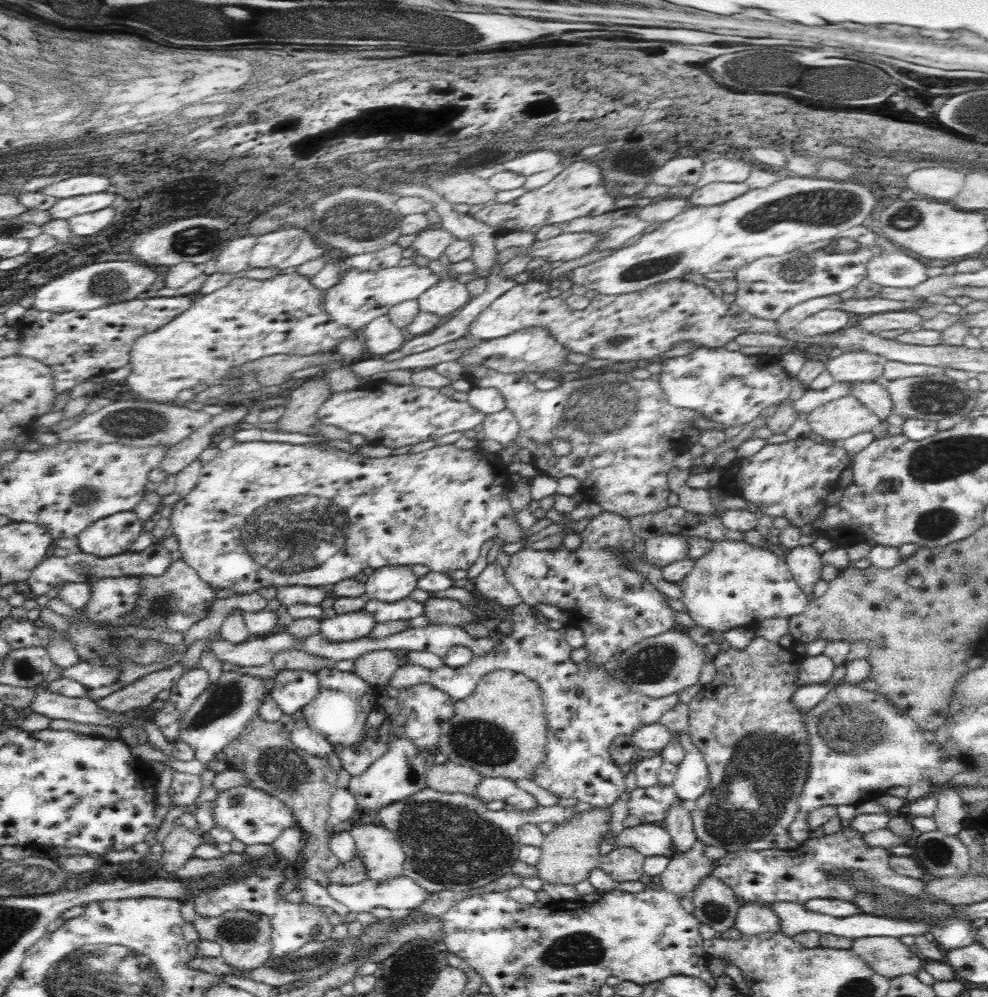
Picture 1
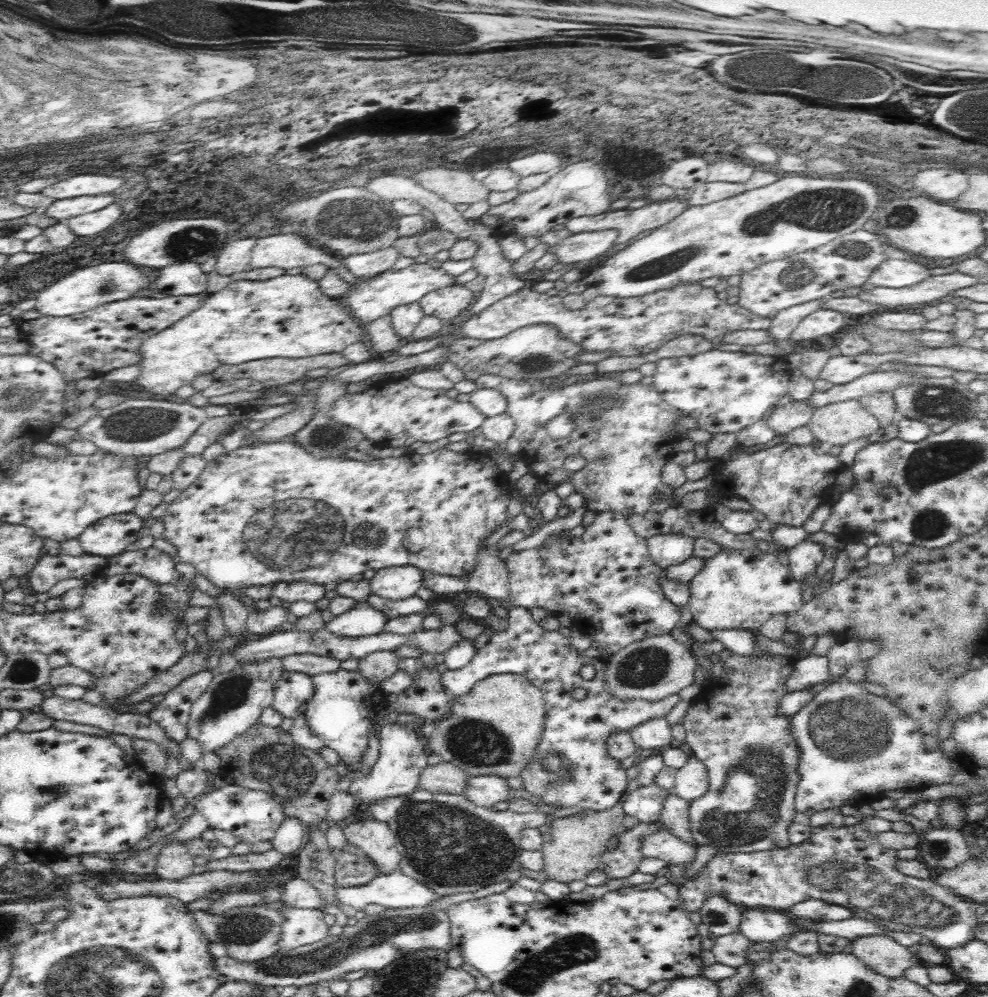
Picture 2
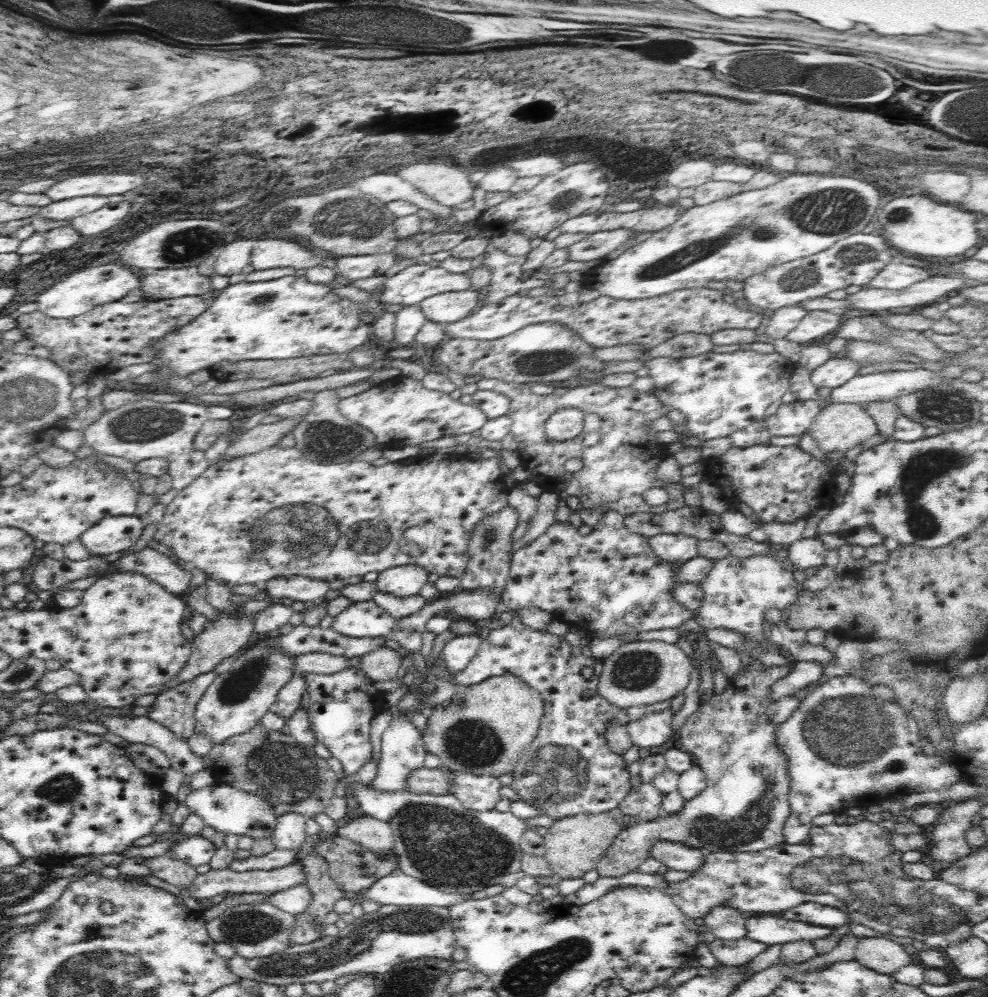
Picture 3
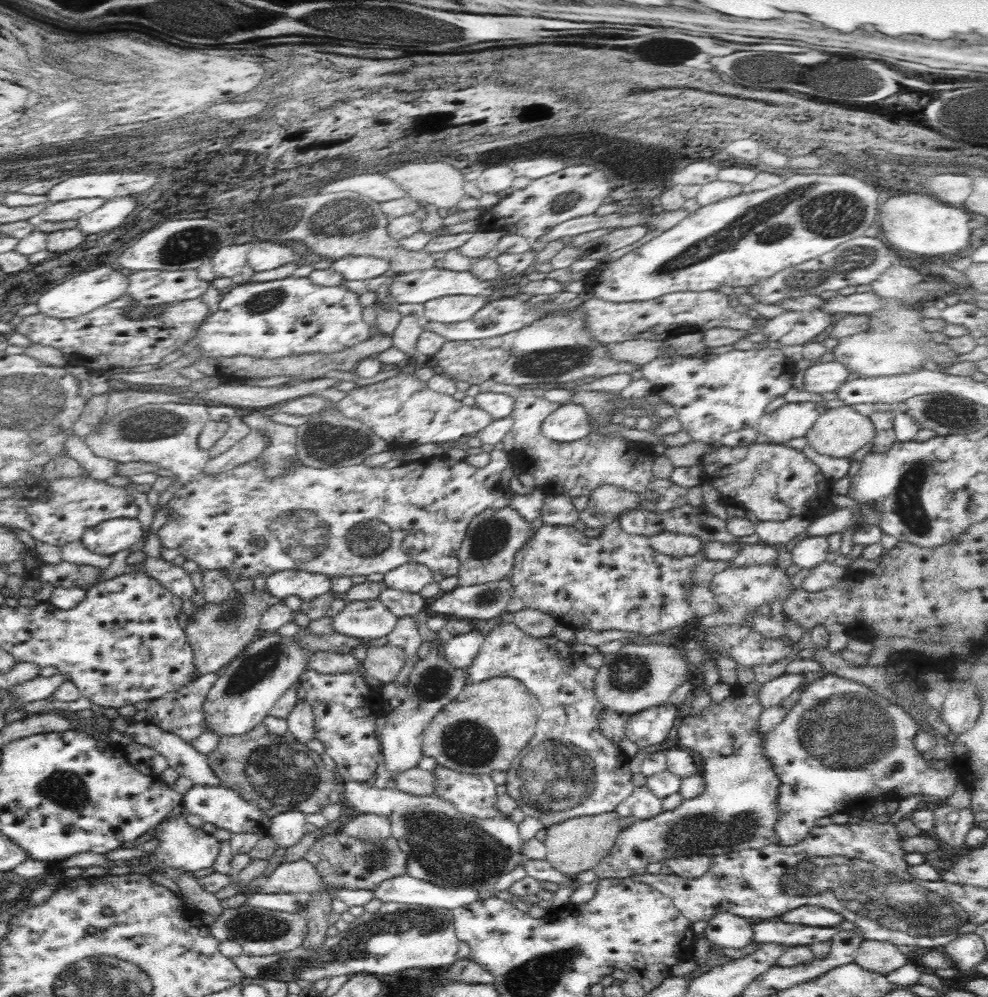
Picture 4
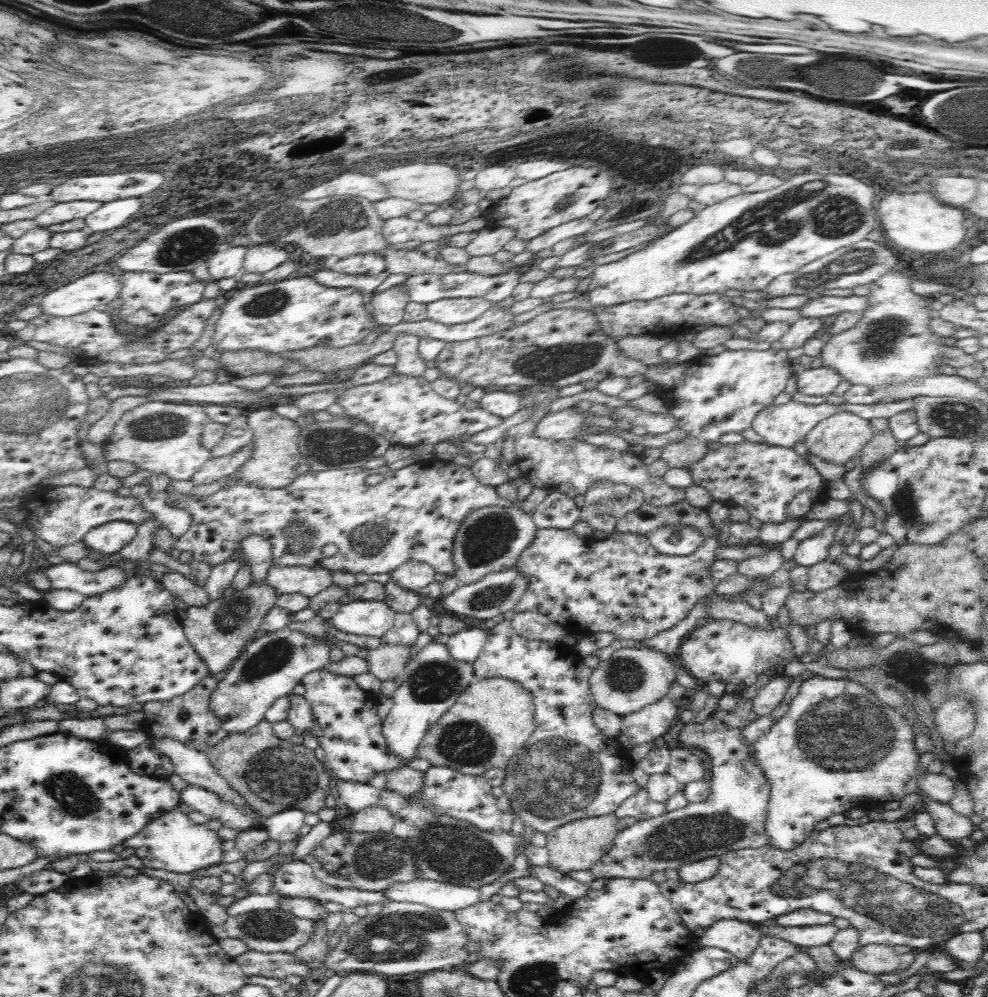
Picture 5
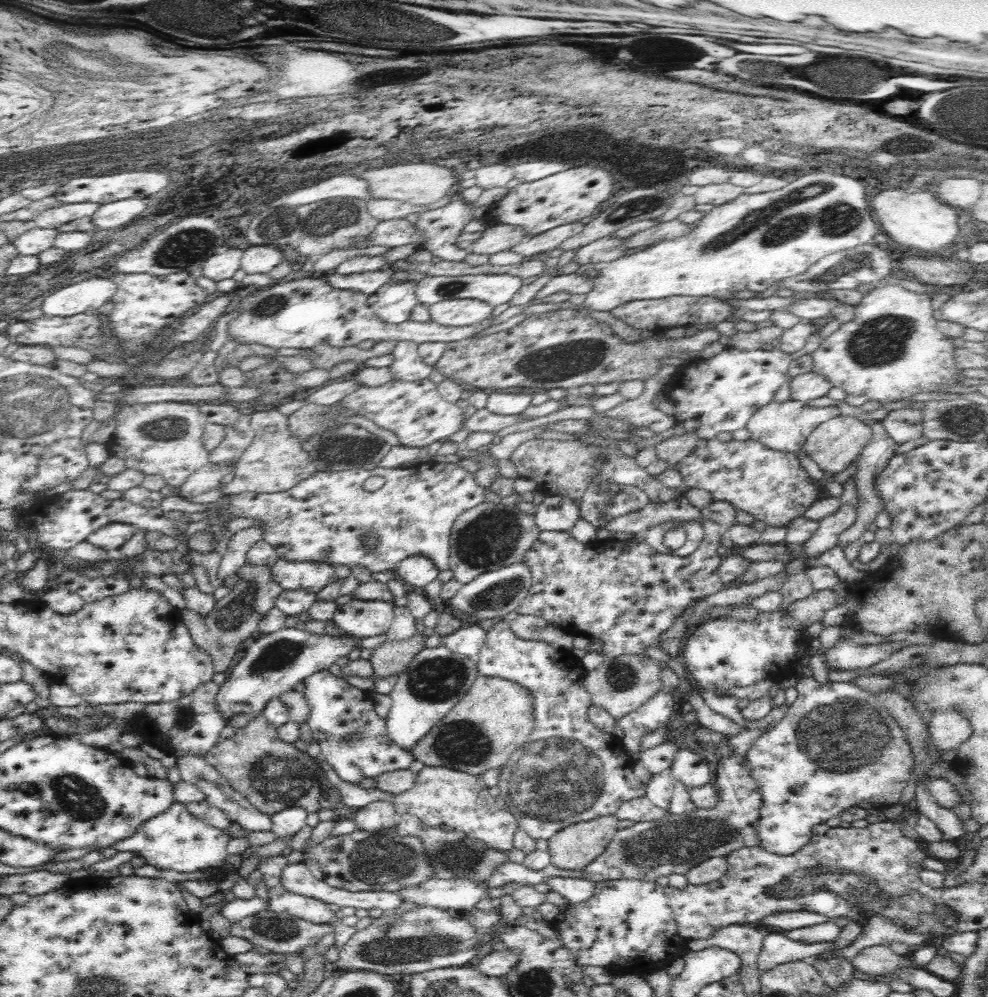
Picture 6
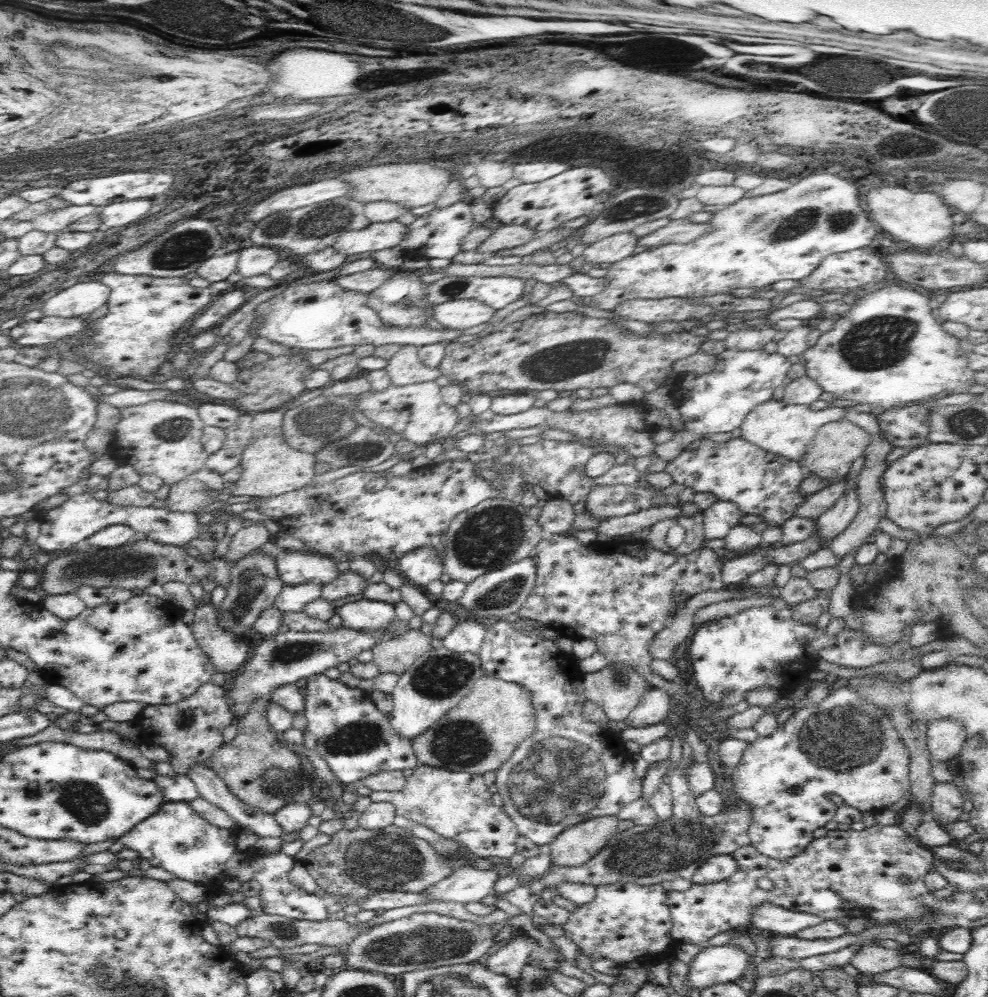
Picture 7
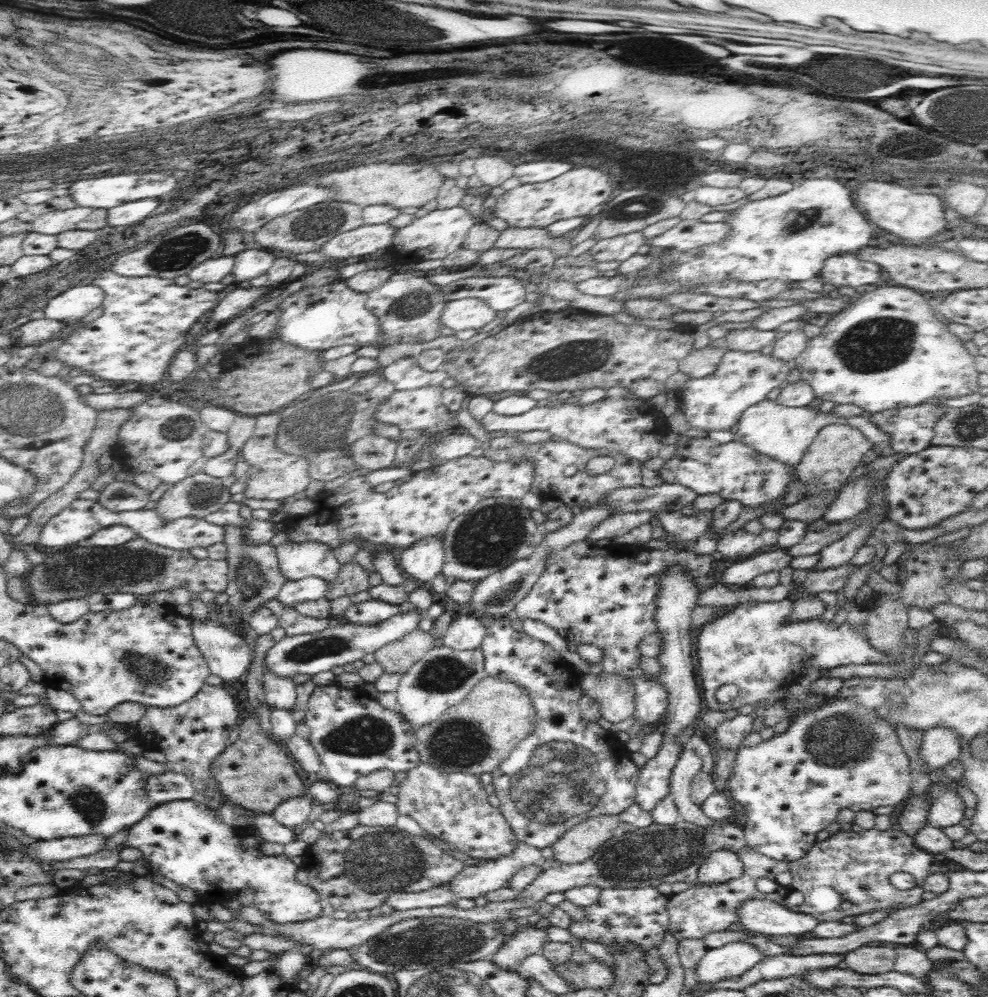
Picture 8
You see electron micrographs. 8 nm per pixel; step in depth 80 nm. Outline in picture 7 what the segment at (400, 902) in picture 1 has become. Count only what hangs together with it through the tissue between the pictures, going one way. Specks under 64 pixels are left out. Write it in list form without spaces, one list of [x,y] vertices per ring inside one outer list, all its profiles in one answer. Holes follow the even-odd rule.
[[[464,865],[448,878],[428,887],[424,892],[440,902],[478,903],[481,898],[494,892],[494,885],[501,878],[497,869],[480,870]]]

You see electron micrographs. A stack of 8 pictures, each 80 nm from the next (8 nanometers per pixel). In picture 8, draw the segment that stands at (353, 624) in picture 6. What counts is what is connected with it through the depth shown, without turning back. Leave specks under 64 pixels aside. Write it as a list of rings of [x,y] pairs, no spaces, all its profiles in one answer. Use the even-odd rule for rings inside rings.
[[[370,599],[366,602],[349,606],[342,616],[346,617],[350,624],[375,625],[400,612],[401,610],[396,604]]]

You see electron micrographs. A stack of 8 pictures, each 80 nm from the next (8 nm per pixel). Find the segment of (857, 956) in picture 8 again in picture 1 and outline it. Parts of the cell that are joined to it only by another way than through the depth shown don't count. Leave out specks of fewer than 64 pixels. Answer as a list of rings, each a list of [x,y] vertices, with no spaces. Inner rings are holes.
[[[868,937],[854,939],[851,951],[858,955],[876,974],[892,979],[905,974],[916,974],[924,966],[924,959],[910,951],[900,939],[894,937]]]

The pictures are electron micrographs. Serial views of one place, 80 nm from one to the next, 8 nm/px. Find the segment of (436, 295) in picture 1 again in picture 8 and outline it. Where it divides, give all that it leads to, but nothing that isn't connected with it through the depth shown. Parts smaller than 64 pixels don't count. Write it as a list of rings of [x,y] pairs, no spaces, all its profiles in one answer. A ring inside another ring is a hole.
[[[465,297],[448,301],[441,314],[444,327],[460,330],[478,330],[496,319],[497,312],[478,298]]]

